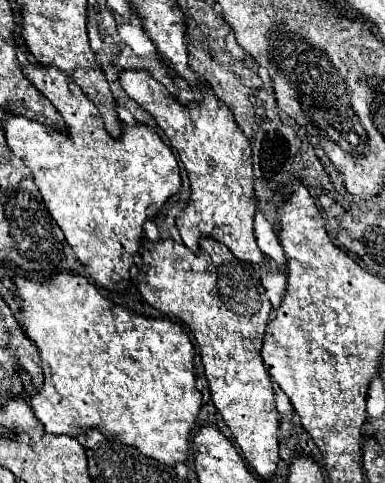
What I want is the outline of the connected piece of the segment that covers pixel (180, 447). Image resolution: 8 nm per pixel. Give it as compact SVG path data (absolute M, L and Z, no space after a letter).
M72 270L54 274L46 282L16 276L14 284L16 296L22 300L22 330L40 352L44 384L34 388L28 372L24 368L18 372L46 432L76 436L88 428L98 428L106 438L134 444L144 456L162 464L186 462L188 438L202 406L202 394L194 386L194 346L184 328L170 318L150 318L110 302L94 284Z

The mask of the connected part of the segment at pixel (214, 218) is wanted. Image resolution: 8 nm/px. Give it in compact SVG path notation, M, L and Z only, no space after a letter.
M122 70L118 74L124 92L150 112L156 124L164 130L170 146L176 148L190 180L190 198L182 212L176 216L176 226L182 242L190 250L198 250L198 240L210 236L224 244L238 260L258 264L264 260L256 246L252 218L256 212L252 150L248 138L236 126L230 108L214 96L208 86L202 86L202 100L192 110L184 108L170 96L166 86L156 82L148 70Z

